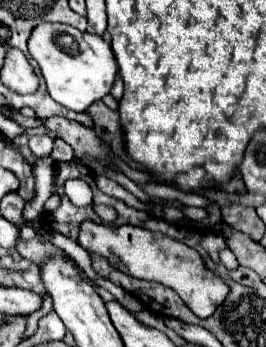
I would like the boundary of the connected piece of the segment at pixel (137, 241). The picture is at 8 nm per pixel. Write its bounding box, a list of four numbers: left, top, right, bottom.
[79,219,229,317]

